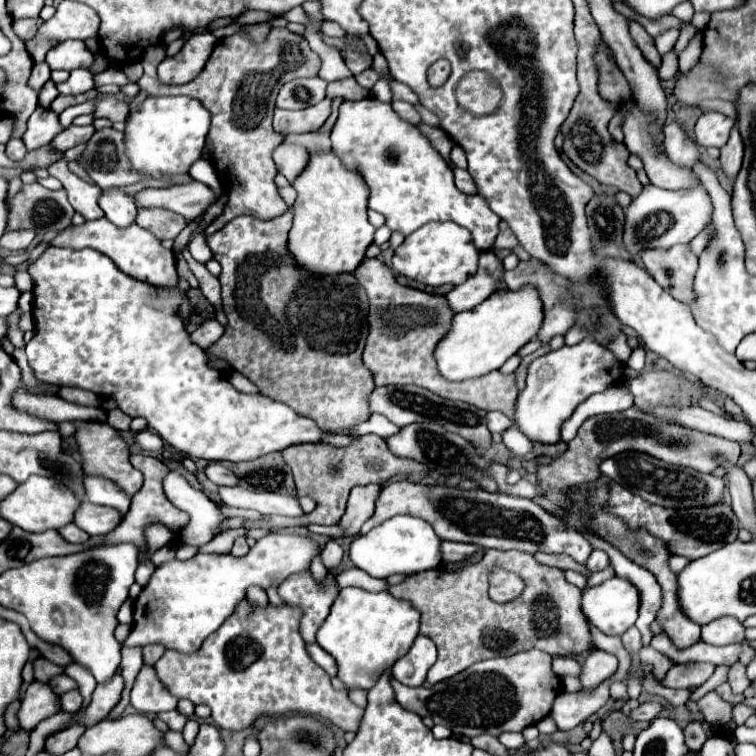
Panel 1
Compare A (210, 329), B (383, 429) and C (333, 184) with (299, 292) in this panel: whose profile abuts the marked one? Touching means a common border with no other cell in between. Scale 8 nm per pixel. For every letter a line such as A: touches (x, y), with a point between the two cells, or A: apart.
A: touches (217, 339)
B: touches (360, 423)
C: touches (298, 263)

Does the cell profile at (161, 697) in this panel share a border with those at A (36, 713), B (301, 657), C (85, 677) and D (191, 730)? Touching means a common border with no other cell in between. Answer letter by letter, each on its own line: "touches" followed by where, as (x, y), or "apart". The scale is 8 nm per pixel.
A: apart
B: touches (164, 685)
C: apart
D: apart

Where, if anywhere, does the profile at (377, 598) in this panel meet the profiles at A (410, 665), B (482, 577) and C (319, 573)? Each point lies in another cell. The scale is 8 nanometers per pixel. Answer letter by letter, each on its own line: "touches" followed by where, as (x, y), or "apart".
A: touches (405, 653)
B: touches (413, 606)
C: apart

